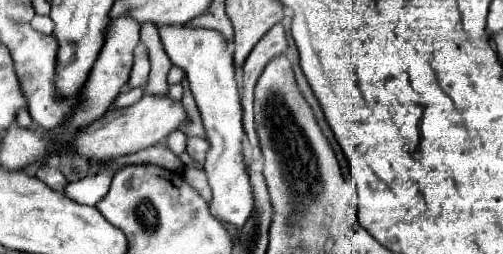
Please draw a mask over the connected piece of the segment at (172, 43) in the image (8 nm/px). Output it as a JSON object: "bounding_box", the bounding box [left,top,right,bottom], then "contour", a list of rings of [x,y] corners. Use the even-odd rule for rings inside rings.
{"bounding_box":[158,24,254,228],"contour":[[[178,24],[158,26],[158,34],[172,64],[186,70],[192,96],[204,120],[204,128],[210,142],[210,152],[206,156],[204,170],[214,194],[210,214],[220,222],[228,222],[234,228],[242,228],[246,216],[250,216],[254,208],[254,200],[250,196],[250,180],[246,180],[246,166],[242,156],[242,106],[236,86],[234,58],[228,52],[228,42],[218,30],[186,28]]]}

